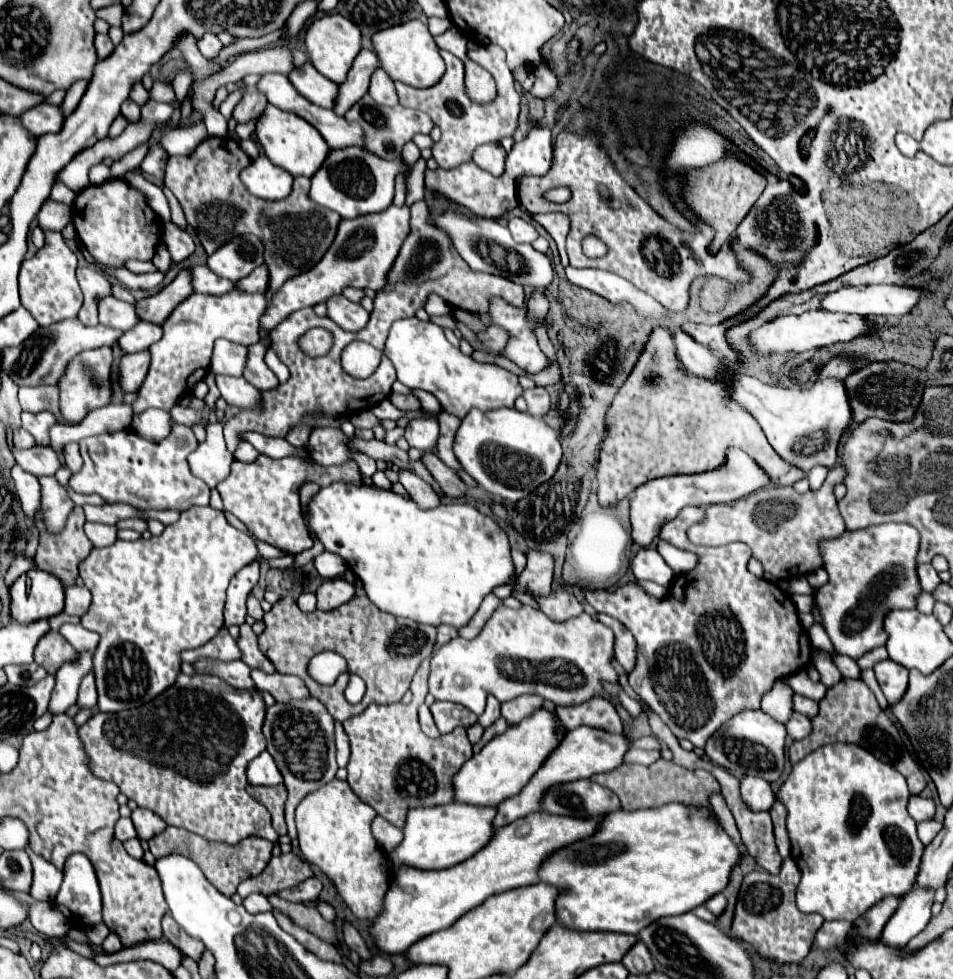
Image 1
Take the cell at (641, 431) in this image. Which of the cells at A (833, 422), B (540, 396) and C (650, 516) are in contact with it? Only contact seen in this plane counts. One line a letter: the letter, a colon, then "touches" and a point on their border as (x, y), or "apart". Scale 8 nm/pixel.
A: touches (768, 440)
B: apart
C: touches (711, 468)

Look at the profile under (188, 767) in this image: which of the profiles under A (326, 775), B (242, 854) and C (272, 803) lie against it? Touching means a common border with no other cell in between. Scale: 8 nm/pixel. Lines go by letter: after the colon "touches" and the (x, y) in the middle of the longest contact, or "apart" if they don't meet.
A: touches (262, 730)
B: touches (220, 841)
C: touches (264, 807)

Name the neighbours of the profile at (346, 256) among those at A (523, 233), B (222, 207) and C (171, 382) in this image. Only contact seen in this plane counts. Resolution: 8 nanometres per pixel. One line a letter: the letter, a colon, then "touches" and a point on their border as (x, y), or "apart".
A: apart
B: touches (312, 266)
C: touches (261, 315)

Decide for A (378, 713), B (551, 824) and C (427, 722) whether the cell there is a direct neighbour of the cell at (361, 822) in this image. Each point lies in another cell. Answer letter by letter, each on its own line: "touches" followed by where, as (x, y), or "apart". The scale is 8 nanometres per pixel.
A: touches (360, 798)
B: touches (384, 898)
C: apart

